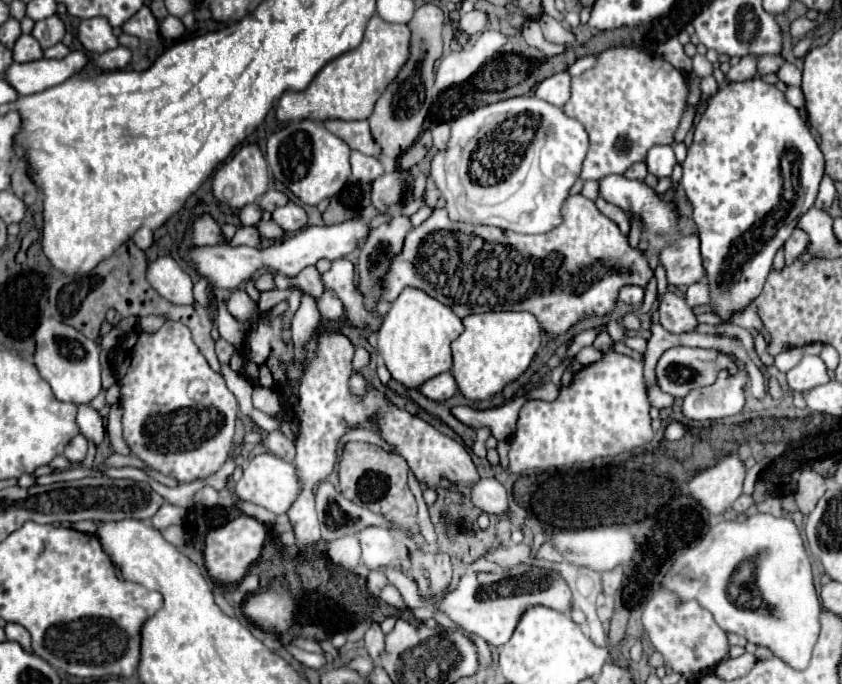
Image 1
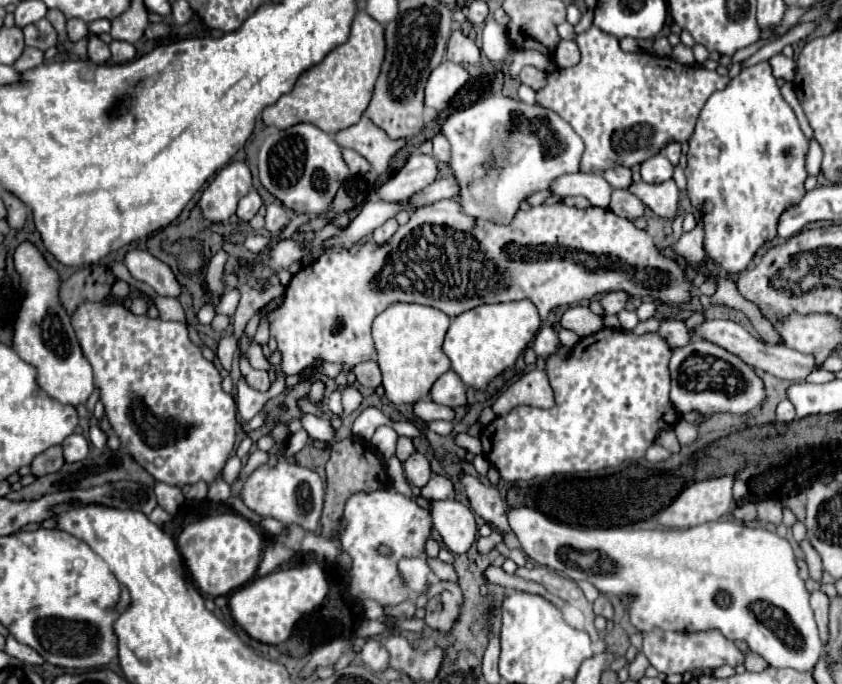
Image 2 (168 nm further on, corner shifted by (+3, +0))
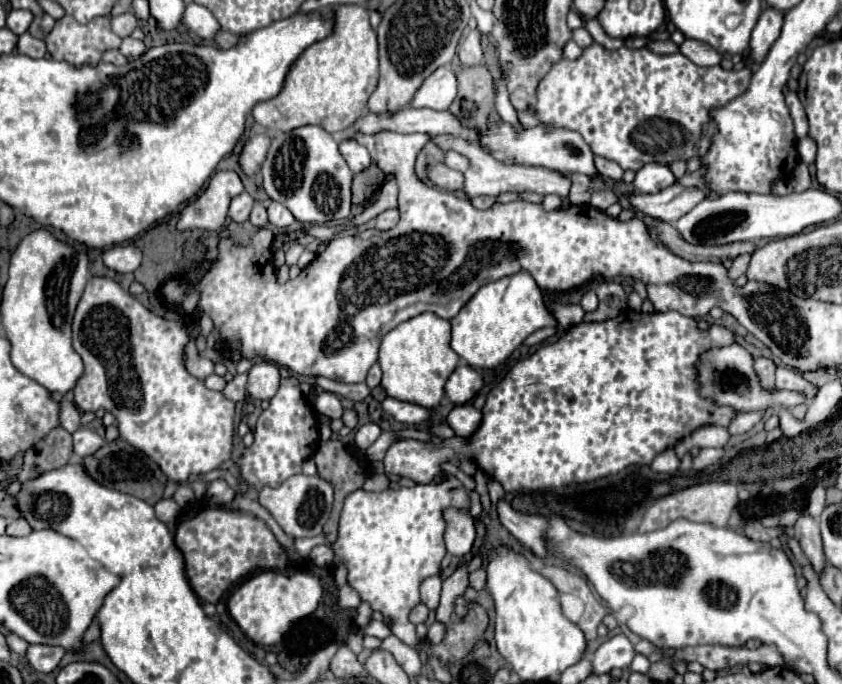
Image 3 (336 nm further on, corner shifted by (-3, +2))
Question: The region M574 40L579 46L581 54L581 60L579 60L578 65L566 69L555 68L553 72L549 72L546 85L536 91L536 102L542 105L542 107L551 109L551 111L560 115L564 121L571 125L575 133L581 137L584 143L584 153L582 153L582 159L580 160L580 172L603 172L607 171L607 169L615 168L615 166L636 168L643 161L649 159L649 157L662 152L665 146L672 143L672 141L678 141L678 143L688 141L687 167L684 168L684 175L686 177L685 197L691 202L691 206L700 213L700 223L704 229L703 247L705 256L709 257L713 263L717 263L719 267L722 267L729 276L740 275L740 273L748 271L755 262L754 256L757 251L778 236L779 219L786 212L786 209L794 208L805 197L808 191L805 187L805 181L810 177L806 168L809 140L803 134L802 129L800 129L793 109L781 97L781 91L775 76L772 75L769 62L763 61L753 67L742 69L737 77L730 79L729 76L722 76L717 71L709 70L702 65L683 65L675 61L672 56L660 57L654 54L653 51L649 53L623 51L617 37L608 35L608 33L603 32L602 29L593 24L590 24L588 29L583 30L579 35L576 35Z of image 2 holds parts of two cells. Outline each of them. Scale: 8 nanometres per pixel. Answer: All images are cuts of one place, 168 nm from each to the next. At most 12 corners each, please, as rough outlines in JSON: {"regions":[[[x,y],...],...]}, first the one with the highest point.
{"regions":[[[593,24],[536,102],[583,173],[689,142],[729,76],[623,51]],[[768,61],[715,91],[685,197],[740,275],[808,189],[809,140]]]}

